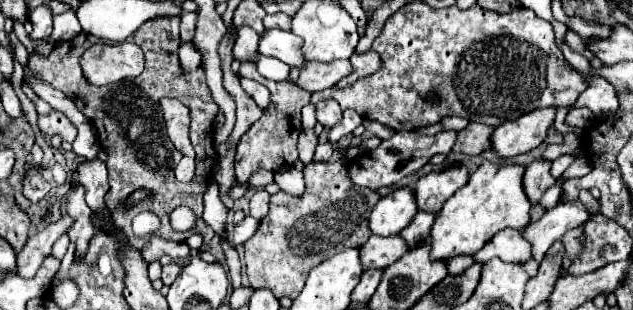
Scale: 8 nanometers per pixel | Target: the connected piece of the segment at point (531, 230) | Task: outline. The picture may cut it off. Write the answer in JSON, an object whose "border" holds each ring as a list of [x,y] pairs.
{"border":[[[560,202],[552,210],[548,210],[538,222],[528,224],[522,230],[524,240],[532,246],[532,260],[542,262],[548,248],[564,236],[566,230],[572,230],[584,222],[588,222],[590,214],[582,206],[582,202]]]}

